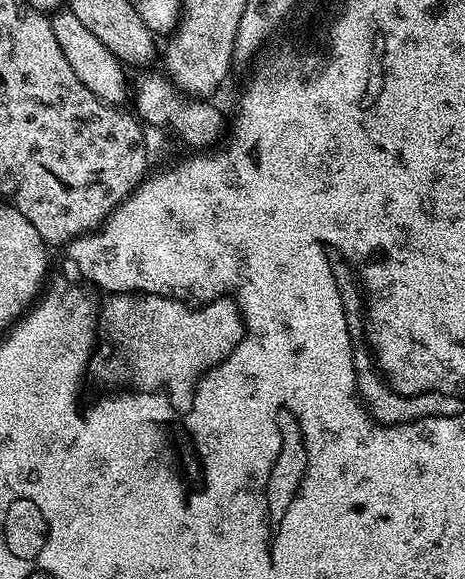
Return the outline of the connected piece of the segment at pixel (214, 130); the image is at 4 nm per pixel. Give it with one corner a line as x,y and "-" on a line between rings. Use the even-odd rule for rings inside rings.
145,74
138,80
137,86
132,87
131,102
136,117
146,125
151,124
153,128
173,128
180,138
193,150
205,150
216,145
224,135
227,128
227,118
224,118
221,111
216,110
209,100
187,100
173,84
172,78
161,74
-
137,109
137,110
136,110
-
218,140
218,142
216,142

